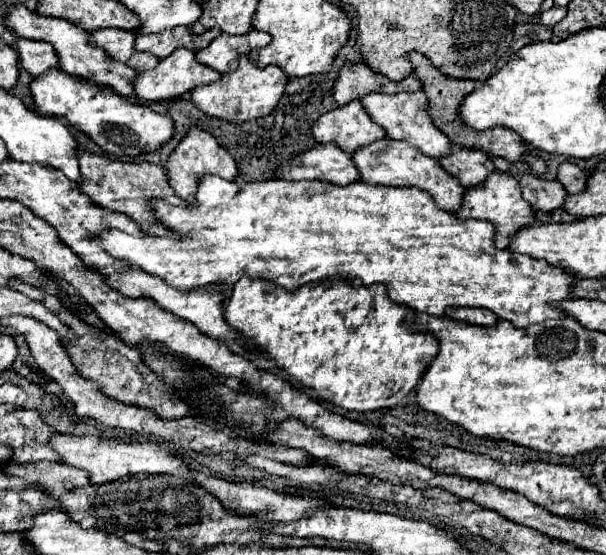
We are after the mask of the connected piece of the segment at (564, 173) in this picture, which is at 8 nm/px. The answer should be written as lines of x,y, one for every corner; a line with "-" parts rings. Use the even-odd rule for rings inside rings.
563,162
561,166
559,166
559,174
557,174
557,180
565,186
565,190
569,192
569,194
579,194
583,188
585,188
585,184
587,184
587,172
585,170
581,170
577,164
573,164
573,162

